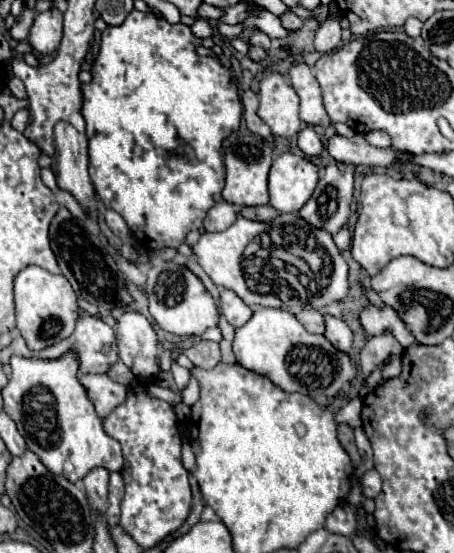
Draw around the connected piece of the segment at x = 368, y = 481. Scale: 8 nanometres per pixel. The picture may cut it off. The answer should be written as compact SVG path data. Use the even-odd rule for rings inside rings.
M376 469L366 471L362 475L362 491L364 491L364 495L374 499L380 493L380 489L382 489L382 477L380 477L380 473Z

